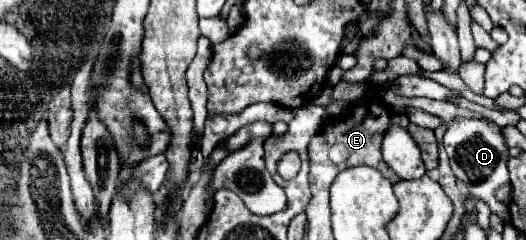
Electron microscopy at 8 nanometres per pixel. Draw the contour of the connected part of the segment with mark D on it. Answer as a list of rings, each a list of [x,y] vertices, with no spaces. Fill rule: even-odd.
[[[454,119],[448,129],[446,129],[446,135],[444,135],[444,149],[450,157],[450,167],[454,171],[454,175],[466,183],[468,191],[476,197],[476,199],[482,199],[484,203],[490,205],[492,209],[492,201],[494,201],[494,191],[504,185],[504,183],[510,183],[508,179],[508,169],[506,169],[506,161],[508,161],[508,145],[500,133],[500,129],[494,125],[494,123],[488,123],[484,119]]]

